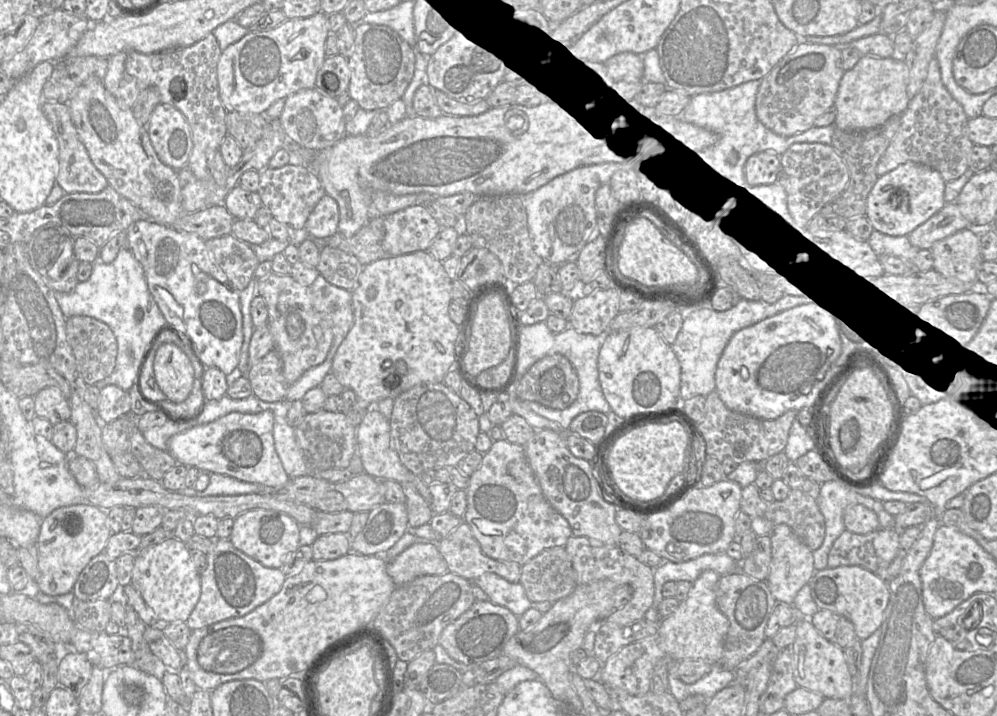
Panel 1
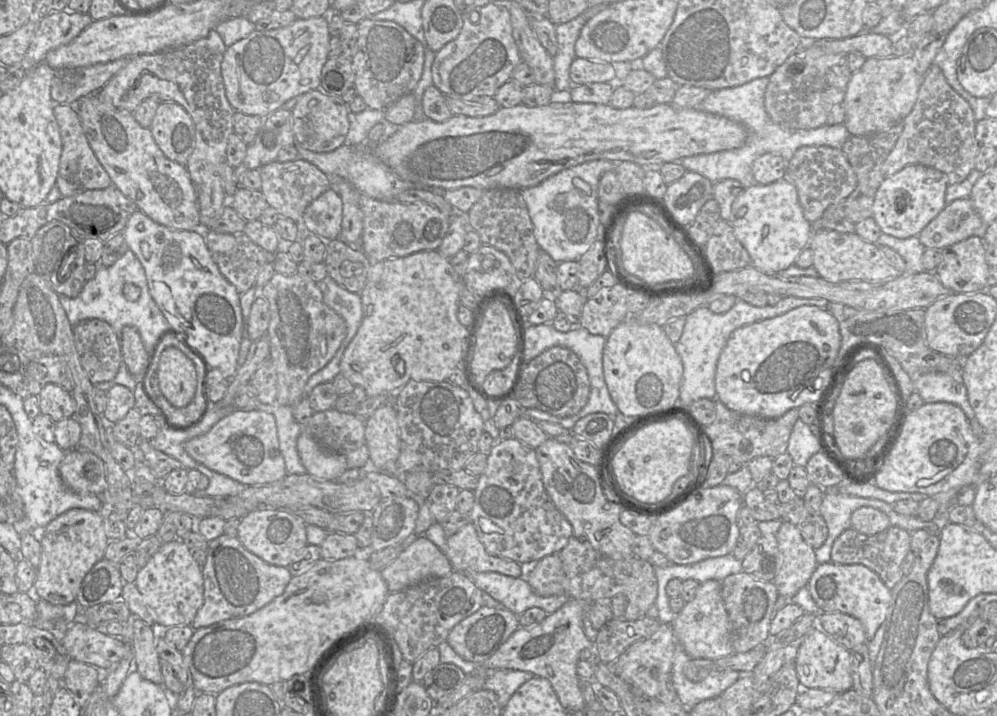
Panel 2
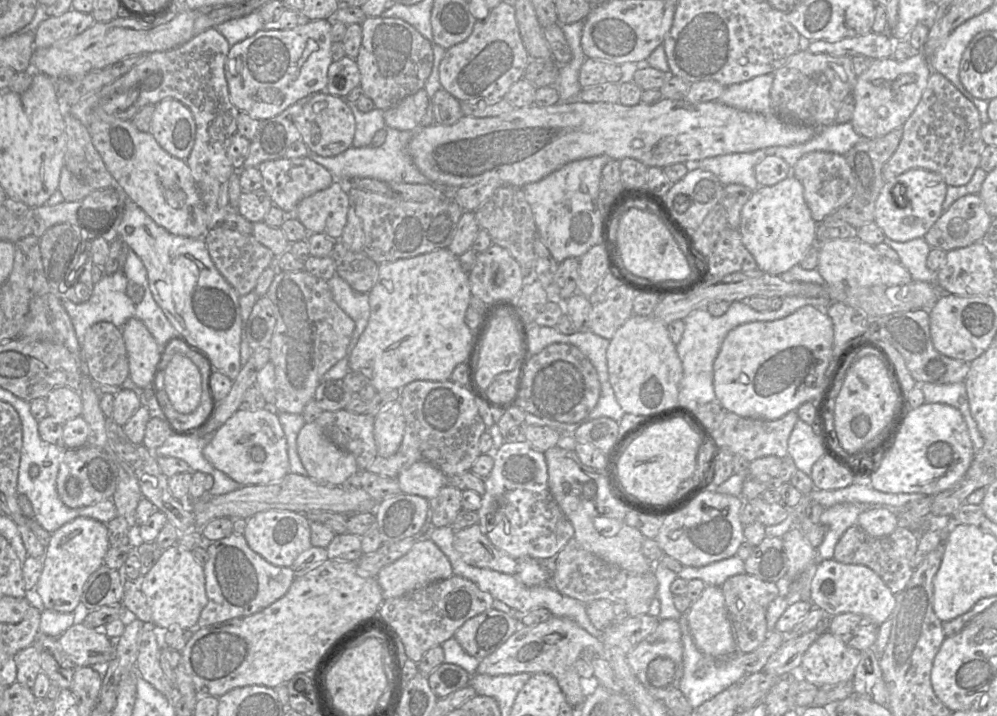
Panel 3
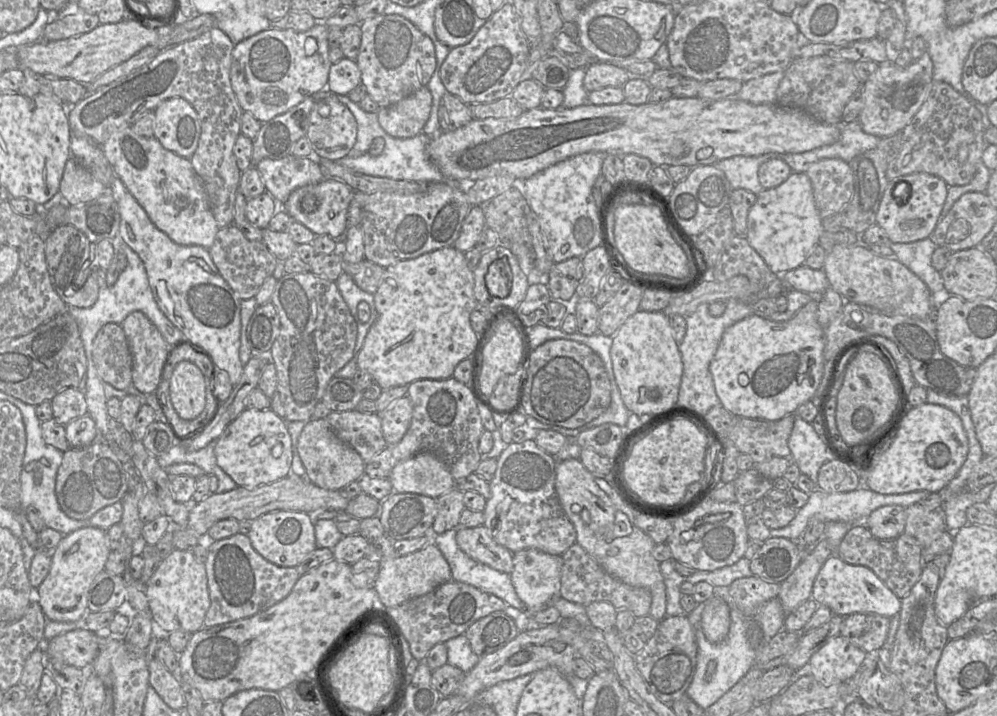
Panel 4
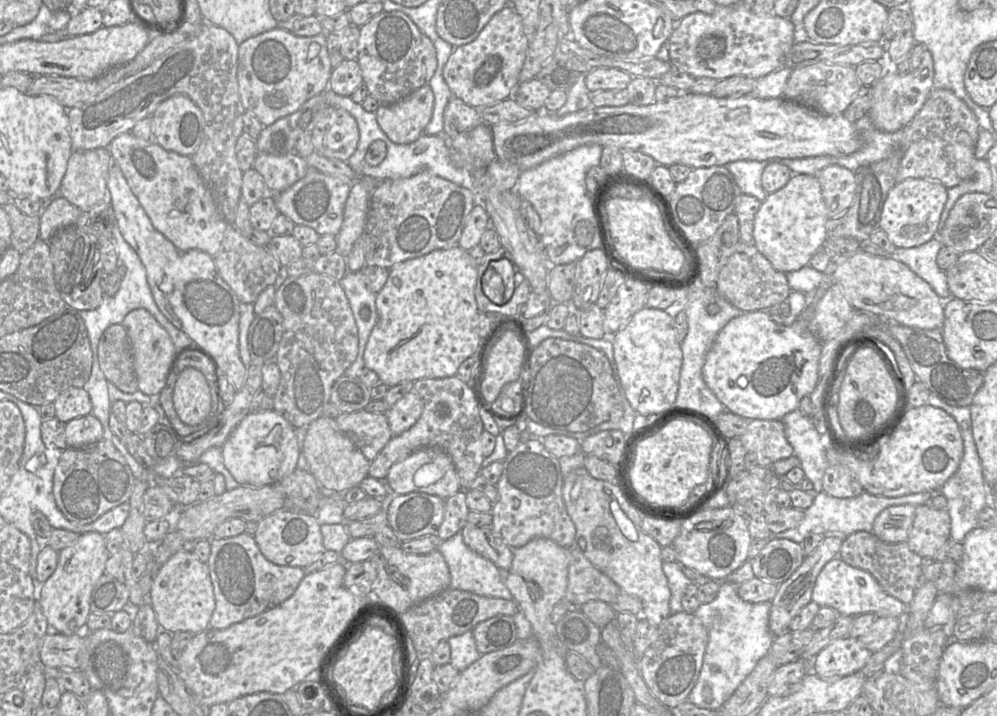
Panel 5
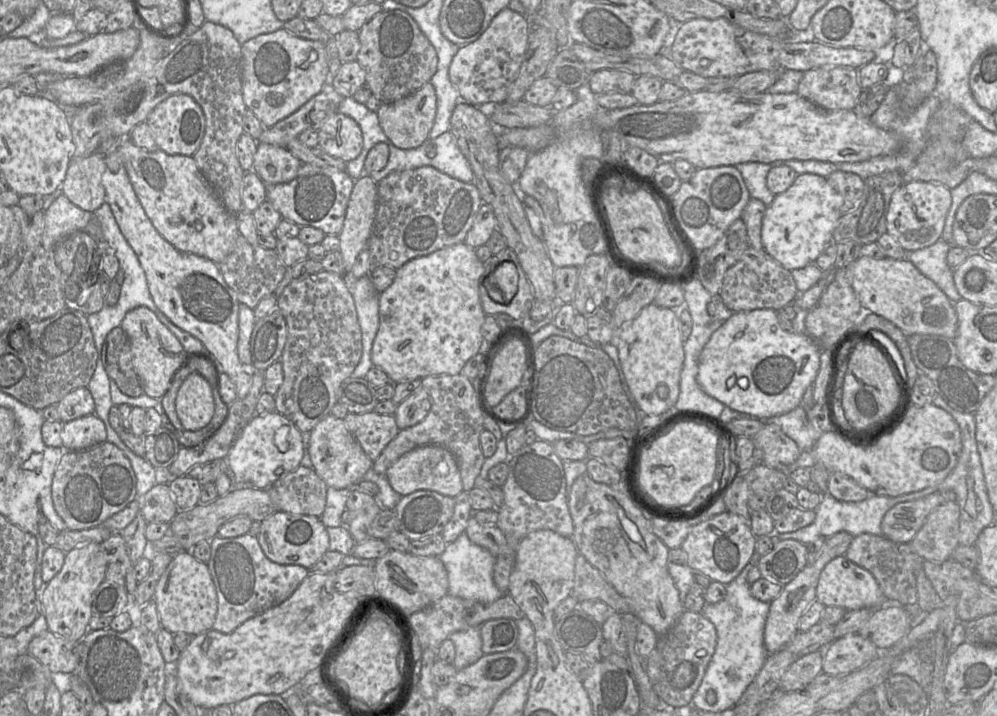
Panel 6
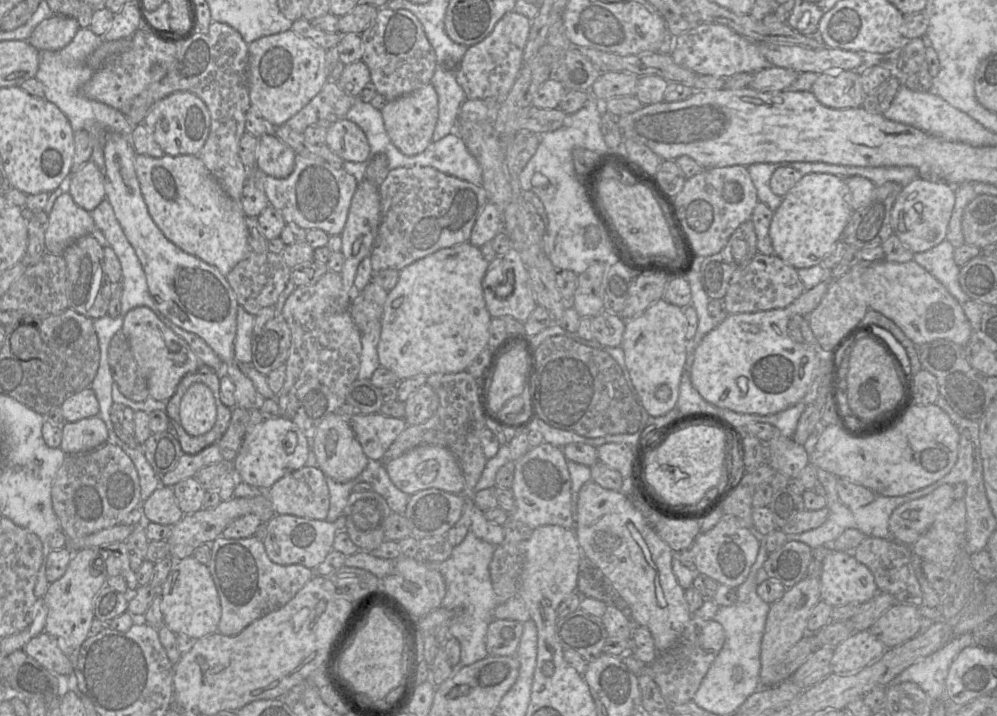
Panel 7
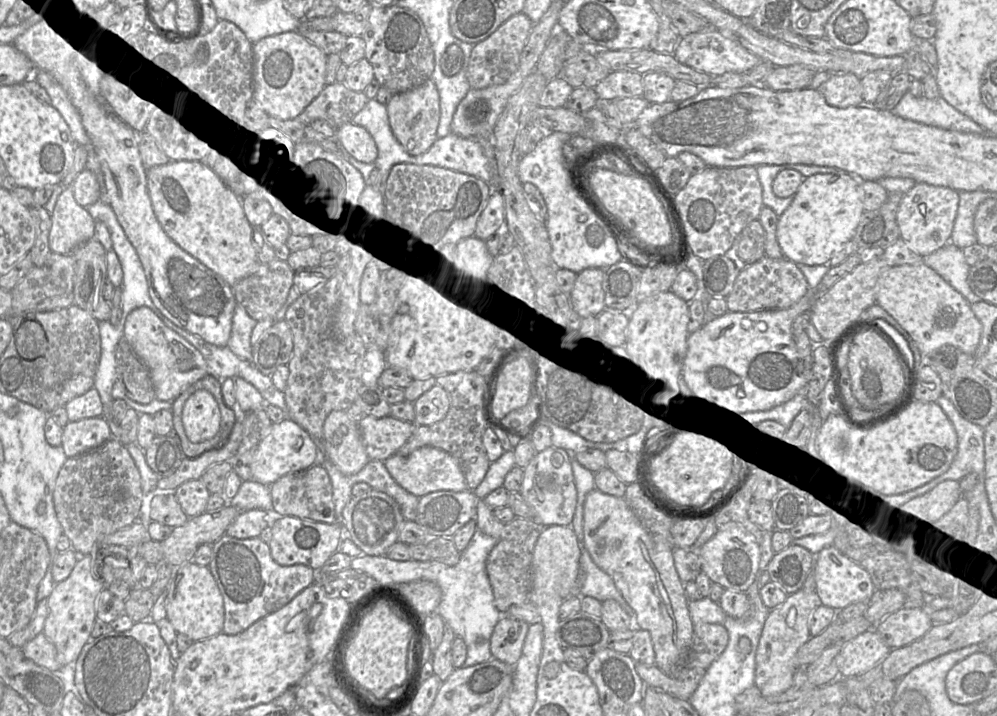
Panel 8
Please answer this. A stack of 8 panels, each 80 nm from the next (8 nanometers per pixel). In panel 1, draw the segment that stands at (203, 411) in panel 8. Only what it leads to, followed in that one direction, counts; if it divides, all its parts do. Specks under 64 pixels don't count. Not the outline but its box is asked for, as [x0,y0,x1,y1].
[153,340,194,403]

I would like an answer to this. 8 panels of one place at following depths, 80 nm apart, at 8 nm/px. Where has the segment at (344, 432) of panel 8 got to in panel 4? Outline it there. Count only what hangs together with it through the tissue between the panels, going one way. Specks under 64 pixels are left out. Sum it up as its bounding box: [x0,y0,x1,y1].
[297,418,366,491]

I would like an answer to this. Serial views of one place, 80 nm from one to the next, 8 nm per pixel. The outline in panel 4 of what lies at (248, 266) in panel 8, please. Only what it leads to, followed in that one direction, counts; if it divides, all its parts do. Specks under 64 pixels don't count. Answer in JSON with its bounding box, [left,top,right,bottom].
[100,127,219,249]

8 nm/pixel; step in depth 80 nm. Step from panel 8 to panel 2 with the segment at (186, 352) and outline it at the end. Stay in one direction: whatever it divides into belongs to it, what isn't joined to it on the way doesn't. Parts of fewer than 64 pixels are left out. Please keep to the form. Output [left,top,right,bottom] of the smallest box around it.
[121,326,149,382]

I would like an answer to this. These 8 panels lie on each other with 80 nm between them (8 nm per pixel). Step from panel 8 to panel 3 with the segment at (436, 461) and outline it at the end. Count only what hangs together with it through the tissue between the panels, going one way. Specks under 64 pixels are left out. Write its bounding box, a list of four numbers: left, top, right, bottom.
[396,461,446,500]

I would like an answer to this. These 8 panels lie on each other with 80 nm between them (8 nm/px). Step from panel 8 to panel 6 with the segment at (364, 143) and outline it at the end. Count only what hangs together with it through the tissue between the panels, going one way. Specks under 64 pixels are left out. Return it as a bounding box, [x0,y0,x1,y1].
[317,112,363,162]

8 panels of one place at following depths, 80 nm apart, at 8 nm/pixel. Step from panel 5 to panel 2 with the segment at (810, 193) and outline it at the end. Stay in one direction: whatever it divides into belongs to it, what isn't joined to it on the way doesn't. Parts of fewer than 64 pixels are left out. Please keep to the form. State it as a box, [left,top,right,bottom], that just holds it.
[730,178,812,274]

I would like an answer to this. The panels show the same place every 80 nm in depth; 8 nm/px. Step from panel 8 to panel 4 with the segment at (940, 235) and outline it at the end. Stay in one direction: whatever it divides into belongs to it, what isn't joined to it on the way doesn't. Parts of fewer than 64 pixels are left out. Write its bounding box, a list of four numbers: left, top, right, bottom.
[876,172,948,243]

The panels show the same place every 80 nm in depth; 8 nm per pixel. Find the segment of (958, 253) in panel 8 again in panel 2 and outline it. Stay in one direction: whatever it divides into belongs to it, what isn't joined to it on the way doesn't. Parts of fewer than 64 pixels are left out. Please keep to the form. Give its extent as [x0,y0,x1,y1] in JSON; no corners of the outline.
[876,232,926,273]

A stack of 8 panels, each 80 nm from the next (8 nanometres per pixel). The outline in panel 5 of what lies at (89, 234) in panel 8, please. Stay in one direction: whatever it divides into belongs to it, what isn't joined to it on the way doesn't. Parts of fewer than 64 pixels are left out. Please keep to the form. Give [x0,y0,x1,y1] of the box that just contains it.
[39,197,81,242]

